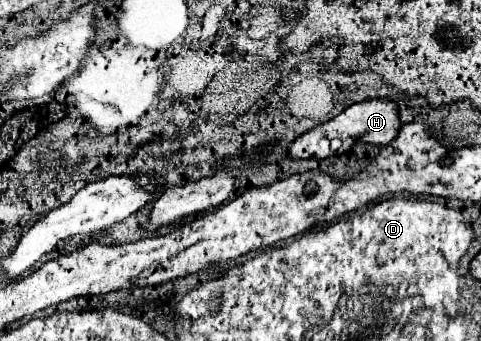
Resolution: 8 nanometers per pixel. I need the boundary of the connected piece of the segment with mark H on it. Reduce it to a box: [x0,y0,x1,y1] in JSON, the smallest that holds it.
[289,97,401,159]

